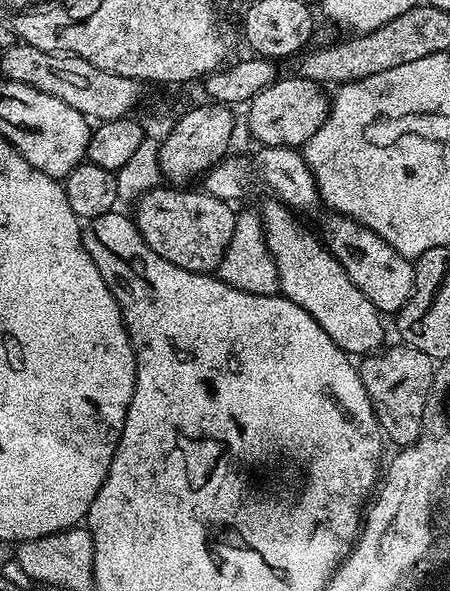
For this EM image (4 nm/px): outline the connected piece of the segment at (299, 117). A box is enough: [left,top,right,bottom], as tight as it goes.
[247,76,330,148]

